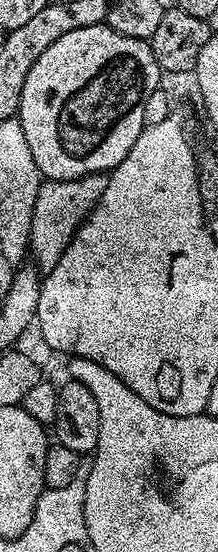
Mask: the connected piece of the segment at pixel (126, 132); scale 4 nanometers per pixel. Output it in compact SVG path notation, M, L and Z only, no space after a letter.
M106 24L65 32L61 40L49 44L37 64L29 68L29 80L25 80L17 115L40 175L52 182L64 182L92 172L110 172L119 166L143 131L145 100L160 89L159 77L161 71L150 45L119 35Z

